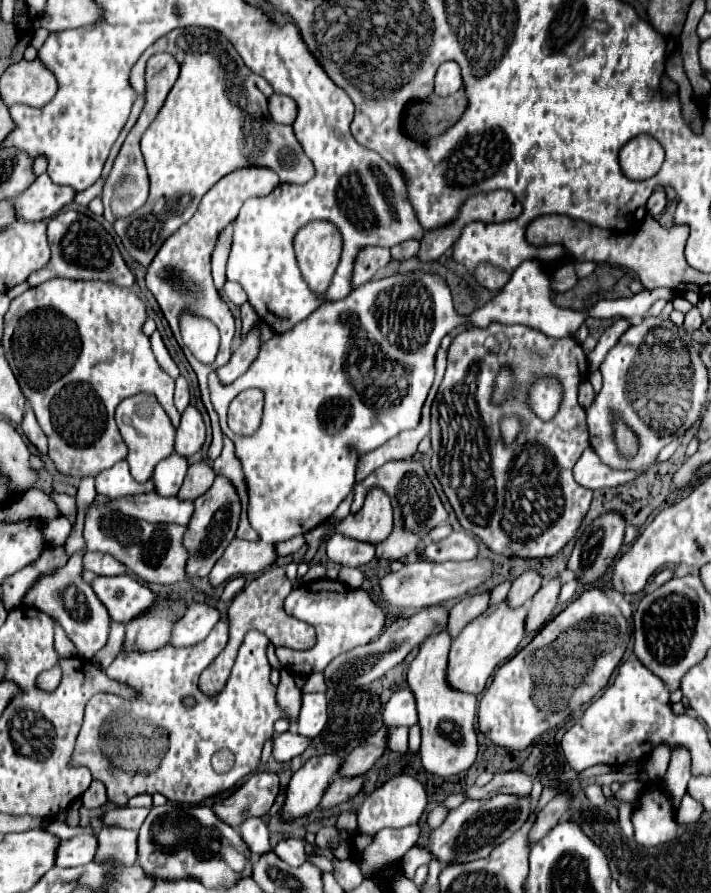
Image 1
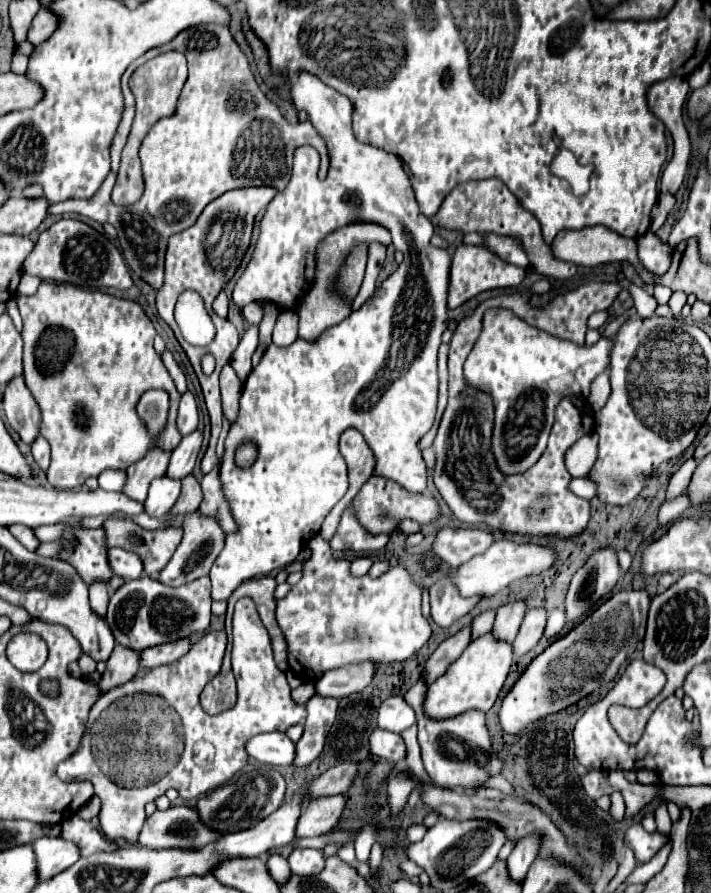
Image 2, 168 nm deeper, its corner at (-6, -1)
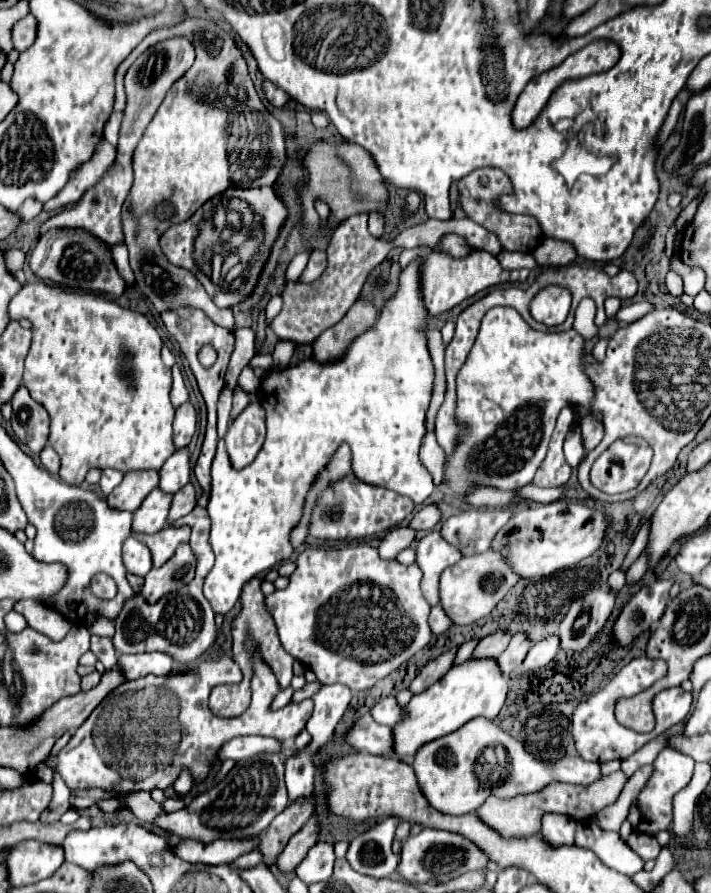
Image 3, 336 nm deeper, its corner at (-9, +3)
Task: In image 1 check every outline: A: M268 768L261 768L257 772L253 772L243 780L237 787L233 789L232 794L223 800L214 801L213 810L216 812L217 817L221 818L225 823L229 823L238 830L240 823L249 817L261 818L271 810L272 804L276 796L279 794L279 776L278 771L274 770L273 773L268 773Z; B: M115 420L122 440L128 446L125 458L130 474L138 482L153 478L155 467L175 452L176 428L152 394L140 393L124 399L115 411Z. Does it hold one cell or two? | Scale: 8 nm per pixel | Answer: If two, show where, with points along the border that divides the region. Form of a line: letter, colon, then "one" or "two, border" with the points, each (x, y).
A: one
B: one

